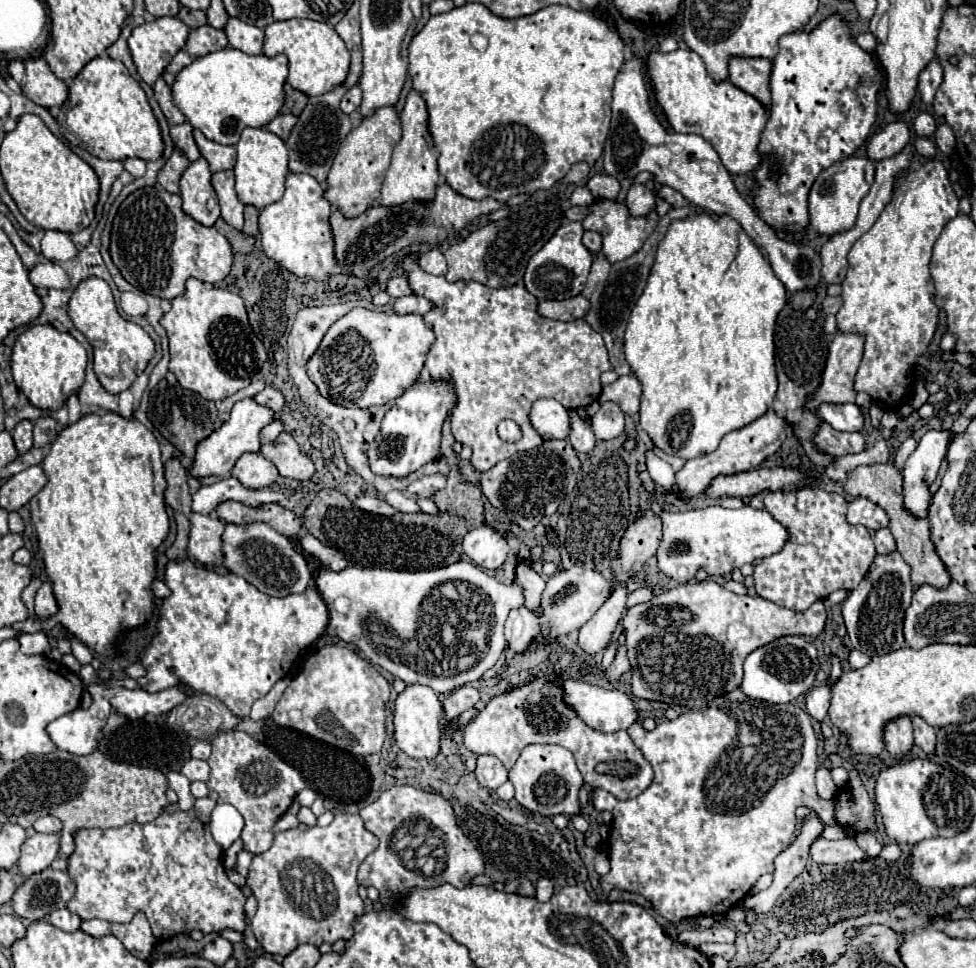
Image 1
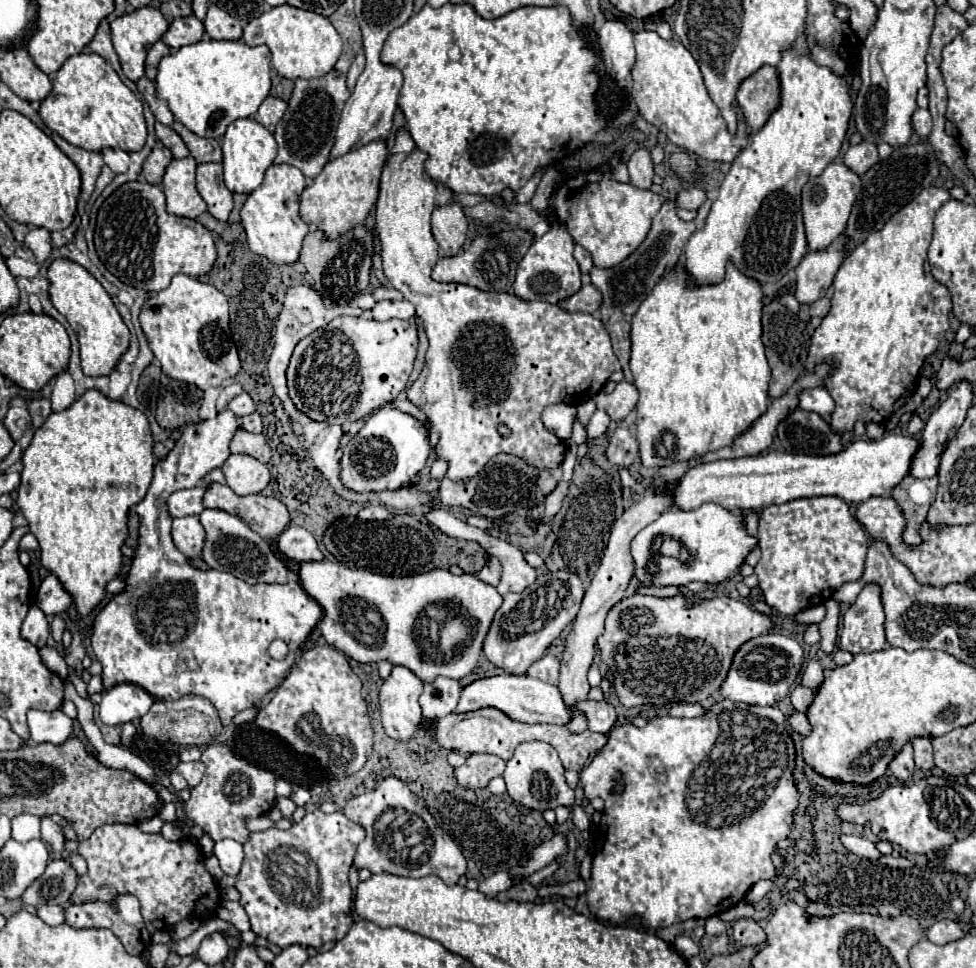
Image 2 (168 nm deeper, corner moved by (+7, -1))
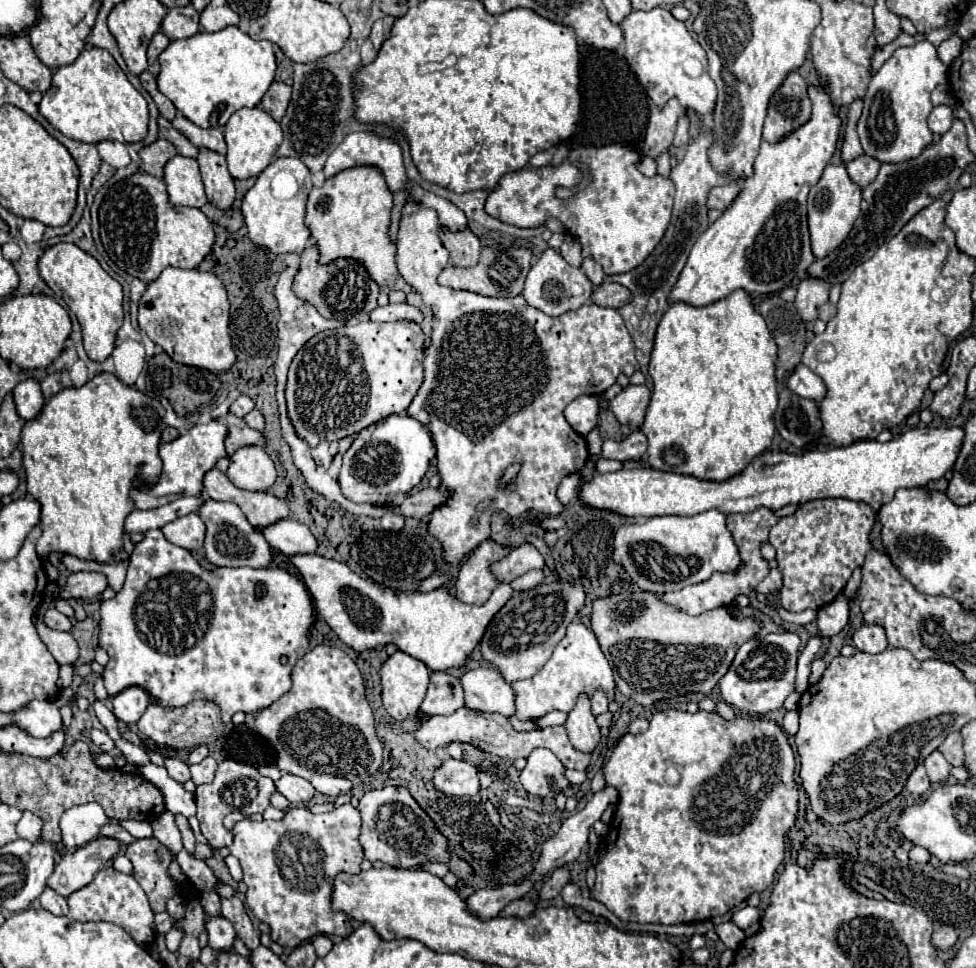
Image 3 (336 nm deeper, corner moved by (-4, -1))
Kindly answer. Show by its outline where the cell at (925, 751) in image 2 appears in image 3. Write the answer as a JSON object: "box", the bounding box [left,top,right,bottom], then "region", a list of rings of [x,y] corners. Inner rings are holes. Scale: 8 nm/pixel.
{"box":[925,751,951,783],"region":[[[933,751],[925,759],[925,769],[927,769],[927,775],[929,775],[931,783],[941,783],[941,781],[945,781],[949,777],[951,765],[945,761],[945,757],[941,755],[941,751]]]}

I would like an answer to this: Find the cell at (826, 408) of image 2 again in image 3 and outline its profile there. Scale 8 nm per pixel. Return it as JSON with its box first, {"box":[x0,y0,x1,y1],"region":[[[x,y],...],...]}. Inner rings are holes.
{"box":[787,365,827,401],"region":[[[799,365],[791,377],[787,379],[787,387],[797,393],[799,397],[805,397],[805,399],[813,399],[813,401],[823,401],[825,393],[827,393],[827,387],[823,383],[823,379],[819,375],[815,375],[813,371],[809,371],[809,367],[805,365]]]}

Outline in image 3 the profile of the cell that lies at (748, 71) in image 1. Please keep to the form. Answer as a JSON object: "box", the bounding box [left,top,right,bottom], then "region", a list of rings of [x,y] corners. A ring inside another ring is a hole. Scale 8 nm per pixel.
{"box":[763,71,811,143],"region":[[[791,71],[769,101],[763,139],[775,143],[777,139],[781,139],[781,135],[793,131],[793,127],[807,123],[809,115],[811,101],[807,97],[807,83],[797,71]]]}

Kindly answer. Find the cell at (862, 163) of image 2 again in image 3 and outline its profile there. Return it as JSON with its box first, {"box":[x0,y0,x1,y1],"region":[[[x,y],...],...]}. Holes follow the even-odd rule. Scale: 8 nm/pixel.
{"box":[847,153,881,187],"region":[[[863,153],[859,155],[857,159],[849,161],[847,163],[847,171],[849,171],[849,177],[861,185],[861,187],[867,187],[875,177],[877,177],[877,171],[881,167],[881,161],[879,159],[873,159],[871,155]]]}

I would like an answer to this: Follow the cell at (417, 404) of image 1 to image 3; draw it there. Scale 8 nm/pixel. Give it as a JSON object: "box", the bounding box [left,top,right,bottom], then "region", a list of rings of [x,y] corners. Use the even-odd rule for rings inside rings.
{"box":[339,413,435,503],"region":[[[405,413],[389,415],[355,435],[353,445],[343,455],[339,473],[341,491],[355,503],[379,503],[379,499],[389,493],[405,495],[425,477],[433,457],[435,443],[421,421]]]}

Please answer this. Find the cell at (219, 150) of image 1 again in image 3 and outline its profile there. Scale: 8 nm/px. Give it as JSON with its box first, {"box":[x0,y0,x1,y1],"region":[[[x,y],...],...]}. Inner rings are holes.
{"box":[171,113,227,155],"region":[[[177,113],[177,117],[171,123],[197,149],[209,149],[209,151],[215,151],[215,153],[221,153],[221,155],[227,153],[227,145],[225,145],[225,139],[223,139],[223,131],[221,129],[201,129],[195,123],[191,123],[187,117],[183,117],[181,113]]]}

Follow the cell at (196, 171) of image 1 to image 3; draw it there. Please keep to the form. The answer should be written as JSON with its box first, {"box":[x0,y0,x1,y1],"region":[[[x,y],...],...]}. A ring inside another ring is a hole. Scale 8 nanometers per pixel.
{"box":[165,155,207,209],"region":[[[175,155],[165,165],[165,185],[173,205],[201,209],[207,205],[207,195],[199,175],[199,163],[191,157]]]}

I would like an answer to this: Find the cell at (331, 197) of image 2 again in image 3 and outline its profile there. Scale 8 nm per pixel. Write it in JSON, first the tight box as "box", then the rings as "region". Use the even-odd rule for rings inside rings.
{"box":[305,165,397,289],"region":[[[359,165],[329,177],[323,187],[313,187],[307,199],[305,225],[317,239],[321,263],[337,257],[353,257],[365,263],[369,275],[381,289],[391,289],[397,277],[395,245],[389,241],[389,213],[393,207],[385,177],[375,165]]]}

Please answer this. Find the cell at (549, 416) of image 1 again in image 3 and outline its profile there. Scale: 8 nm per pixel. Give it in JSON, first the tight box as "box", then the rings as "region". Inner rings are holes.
{"box":[565,395,599,437],"region":[[[581,395],[565,407],[567,423],[583,437],[597,425],[597,417],[599,417],[599,399],[595,395]]]}

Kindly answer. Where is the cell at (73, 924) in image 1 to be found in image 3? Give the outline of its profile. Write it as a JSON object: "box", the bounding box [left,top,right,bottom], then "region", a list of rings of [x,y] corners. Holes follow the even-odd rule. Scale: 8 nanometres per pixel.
{"box":[39,889,69,915],"region":[[[45,889],[43,893],[41,893],[41,897],[39,897],[39,903],[41,903],[41,907],[43,909],[47,909],[47,911],[51,911],[53,915],[67,915],[69,913],[69,909],[67,909],[67,899],[65,897],[61,897],[61,895],[57,895],[53,889]]]}

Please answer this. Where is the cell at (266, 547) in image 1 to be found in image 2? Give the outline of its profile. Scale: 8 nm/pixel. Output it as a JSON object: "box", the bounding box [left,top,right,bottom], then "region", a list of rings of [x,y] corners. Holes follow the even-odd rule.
{"box":[198,509,288,585],"region":[[[204,509],[198,515],[198,519],[206,531],[202,559],[212,569],[232,573],[250,585],[254,585],[254,583],[286,583],[288,581],[286,579],[288,569],[272,553],[270,545],[258,533],[254,533],[244,521],[240,521],[236,515],[230,515],[222,509]]]}

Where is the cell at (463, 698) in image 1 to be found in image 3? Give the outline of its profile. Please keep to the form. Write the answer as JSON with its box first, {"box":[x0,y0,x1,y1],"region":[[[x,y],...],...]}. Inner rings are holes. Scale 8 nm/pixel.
{"box":[421,673,463,715],"region":[[[431,673],[427,697],[421,703],[425,715],[453,715],[463,707],[461,681],[449,673]]]}

